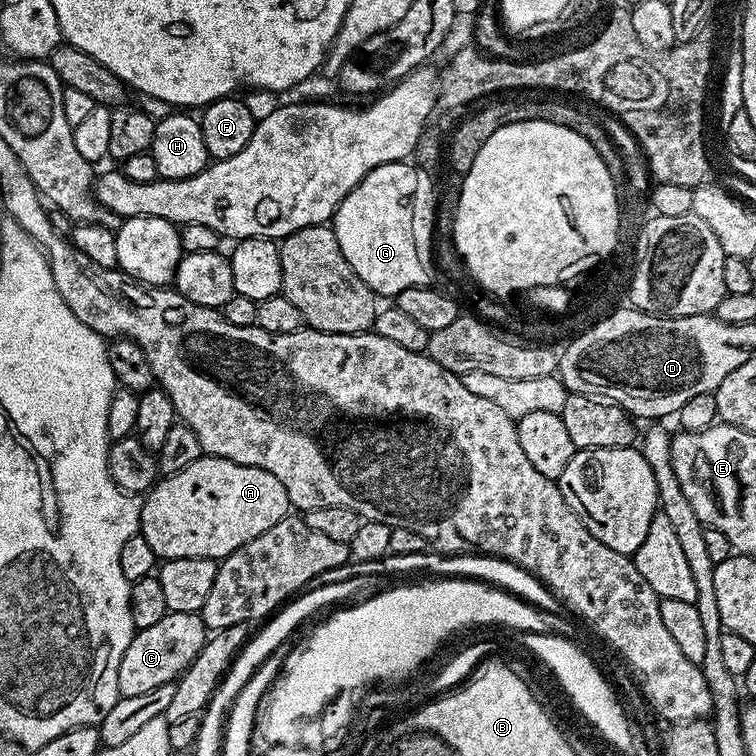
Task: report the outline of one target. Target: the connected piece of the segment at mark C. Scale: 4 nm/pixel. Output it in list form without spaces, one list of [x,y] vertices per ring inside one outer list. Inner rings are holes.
[[[169,612],[155,626],[139,629],[133,635],[130,646],[126,646],[126,654],[122,654],[122,662],[118,666],[120,695],[146,694],[158,686],[179,680],[204,649],[205,643],[204,620],[194,612]]]

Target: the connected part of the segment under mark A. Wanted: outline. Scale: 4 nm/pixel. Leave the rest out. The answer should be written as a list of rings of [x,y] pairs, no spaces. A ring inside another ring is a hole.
[[[207,454],[201,455],[198,462],[186,466],[186,470],[163,477],[147,493],[146,499],[140,510],[139,535],[144,536],[146,542],[154,546],[157,557],[164,560],[210,558],[219,562],[234,550],[238,550],[238,546],[266,534],[266,530],[270,530],[274,522],[278,522],[290,512],[286,490],[282,482],[274,478],[274,474],[261,468],[242,466],[238,462]]]

